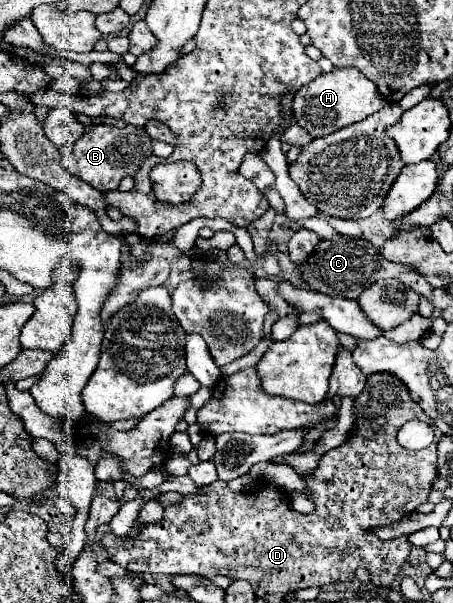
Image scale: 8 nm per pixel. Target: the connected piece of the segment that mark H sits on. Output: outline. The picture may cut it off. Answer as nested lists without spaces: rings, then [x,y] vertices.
[[[334,69],[304,85],[292,101],[294,121],[308,131],[310,137],[324,137],[342,127],[358,123],[368,115],[380,111],[386,105],[384,97],[376,91],[376,85],[356,69]]]

